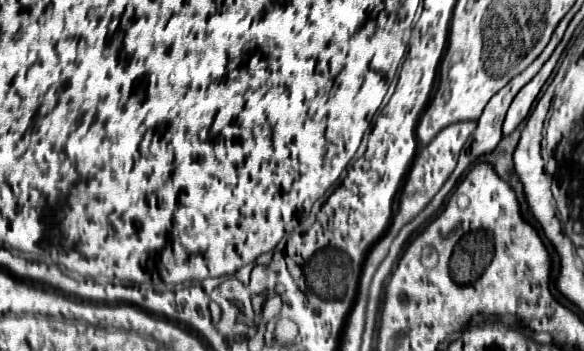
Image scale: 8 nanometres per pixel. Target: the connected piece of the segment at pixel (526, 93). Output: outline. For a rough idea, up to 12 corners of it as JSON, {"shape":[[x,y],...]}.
{"shape":[[560,54],[516,94],[504,120],[504,136],[528,116],[540,88],[552,74]]}

